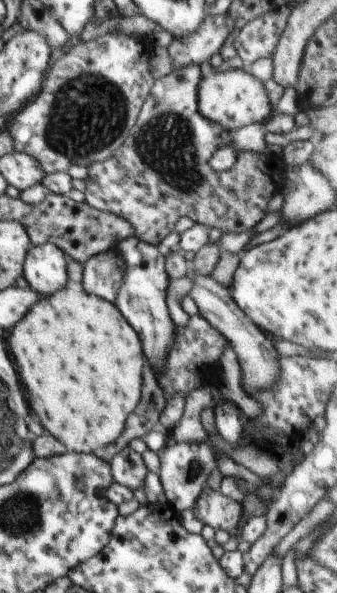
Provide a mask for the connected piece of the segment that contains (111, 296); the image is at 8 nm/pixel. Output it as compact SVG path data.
M114 249L90 257L83 264L84 290L114 303L123 283L125 264L121 252L119 255Z

